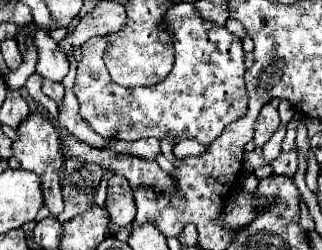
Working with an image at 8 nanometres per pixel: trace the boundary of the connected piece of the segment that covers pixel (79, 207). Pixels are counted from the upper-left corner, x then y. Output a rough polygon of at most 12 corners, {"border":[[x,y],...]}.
{"border":[[64,163],[60,223],[88,211],[102,181],[96,163]]}

